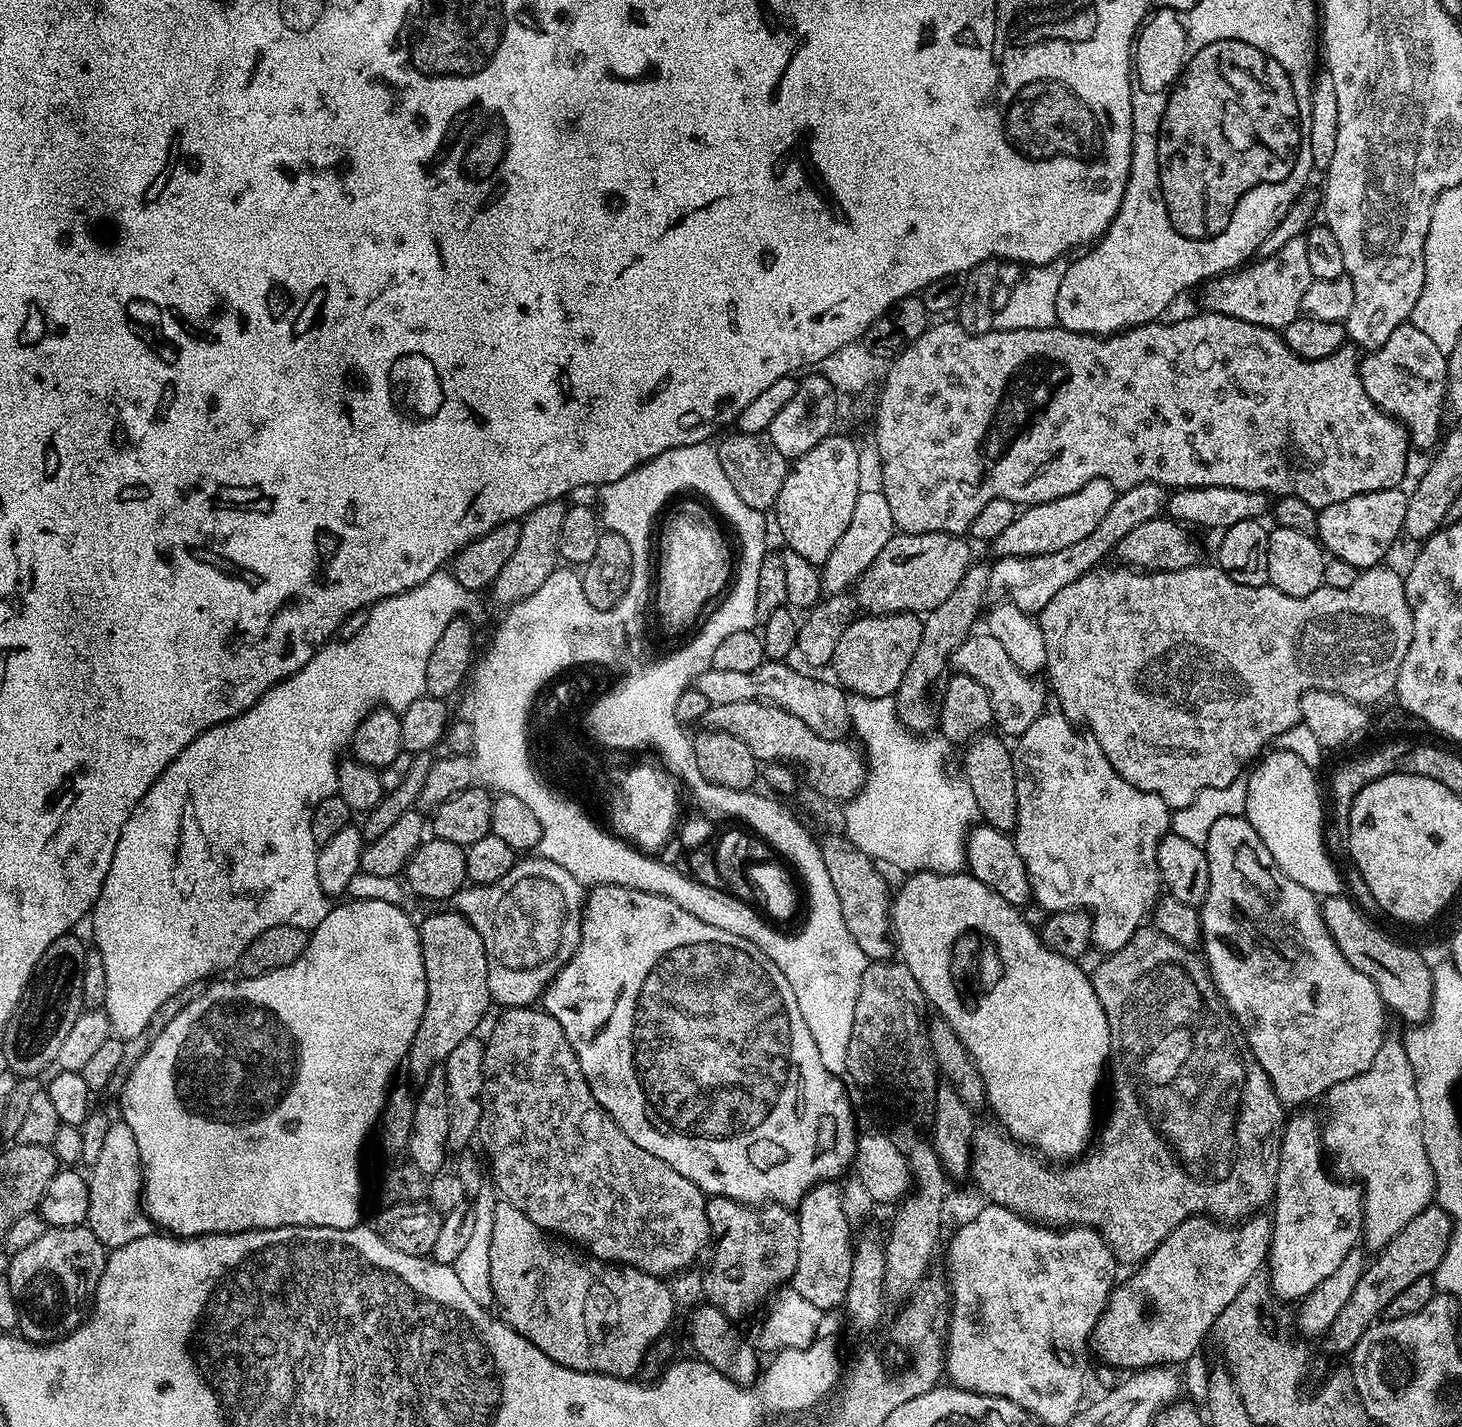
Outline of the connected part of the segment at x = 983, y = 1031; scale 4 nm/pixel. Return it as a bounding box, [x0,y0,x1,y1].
[890,872,1112,1162]

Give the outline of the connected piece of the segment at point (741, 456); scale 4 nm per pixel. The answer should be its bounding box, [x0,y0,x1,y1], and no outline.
[715,431,790,513]

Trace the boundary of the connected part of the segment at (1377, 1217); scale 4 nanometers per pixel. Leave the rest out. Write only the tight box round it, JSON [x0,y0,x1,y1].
[1322,1038,1436,1250]

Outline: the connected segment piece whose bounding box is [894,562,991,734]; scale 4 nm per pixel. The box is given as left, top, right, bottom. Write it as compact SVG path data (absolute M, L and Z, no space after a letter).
M989 563L969 565L966 574L962 578L962 582L955 587L954 593L950 594L950 598L942 602L941 606L936 607L932 612L927 613L923 619L922 638L919 639L918 650L912 657L910 666L903 675L899 689L894 693L896 701L896 713L899 714L899 720L902 721L904 727L909 731L917 734L924 734L926 730L933 731L938 722L938 710L934 700L930 696L930 688L935 684L936 680L941 676L942 672L948 667L951 655L960 647L961 642L967 640L973 631L973 624L984 604L985 598L988 598L988 584L991 565Z

